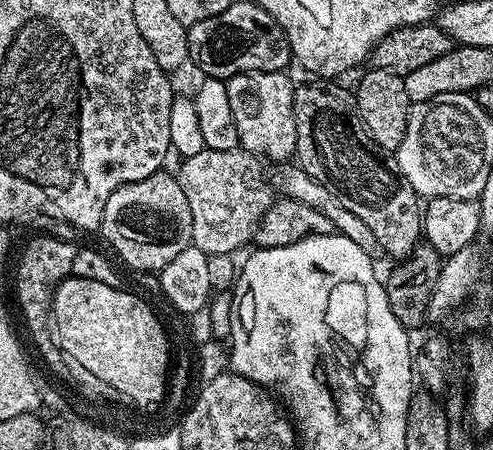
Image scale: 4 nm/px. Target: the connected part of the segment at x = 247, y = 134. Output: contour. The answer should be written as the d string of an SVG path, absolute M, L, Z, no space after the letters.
M286 71L242 72L226 81L233 122L237 122L239 147L268 161L290 161L297 146L297 122L293 114L296 85L291 84L287 75Z

